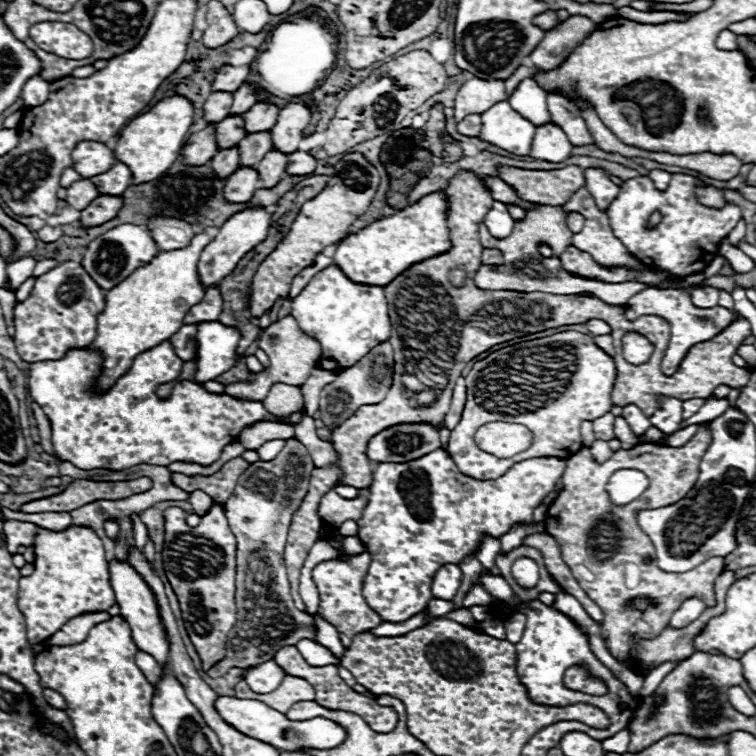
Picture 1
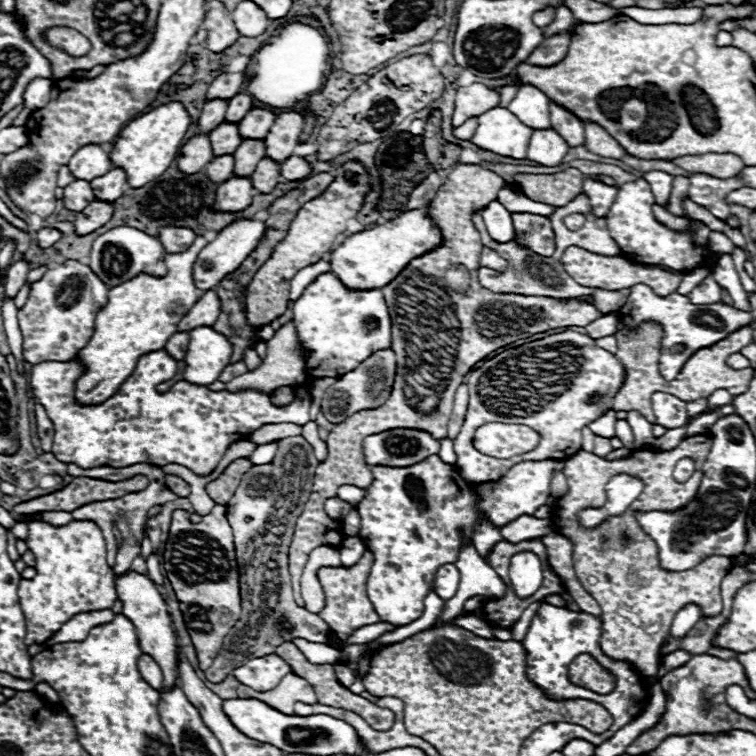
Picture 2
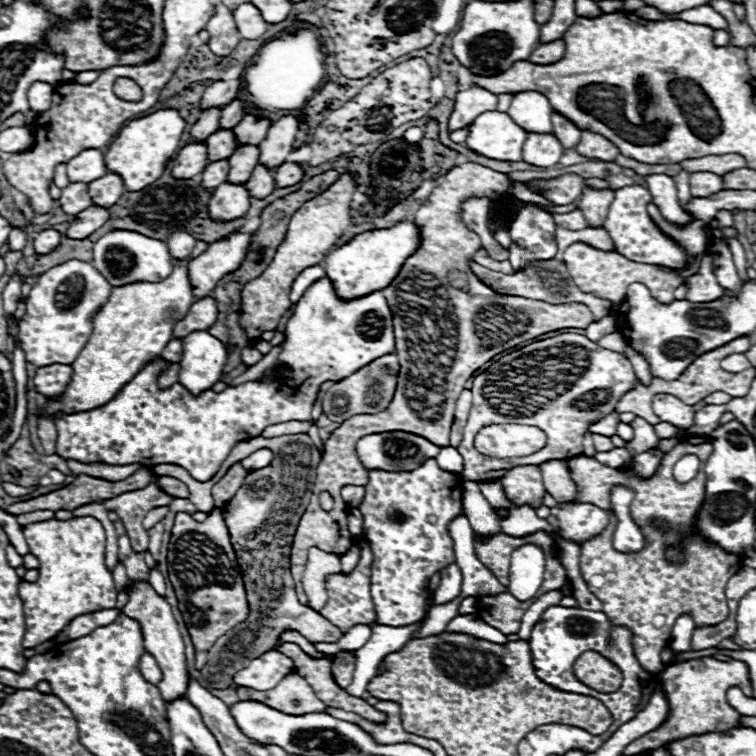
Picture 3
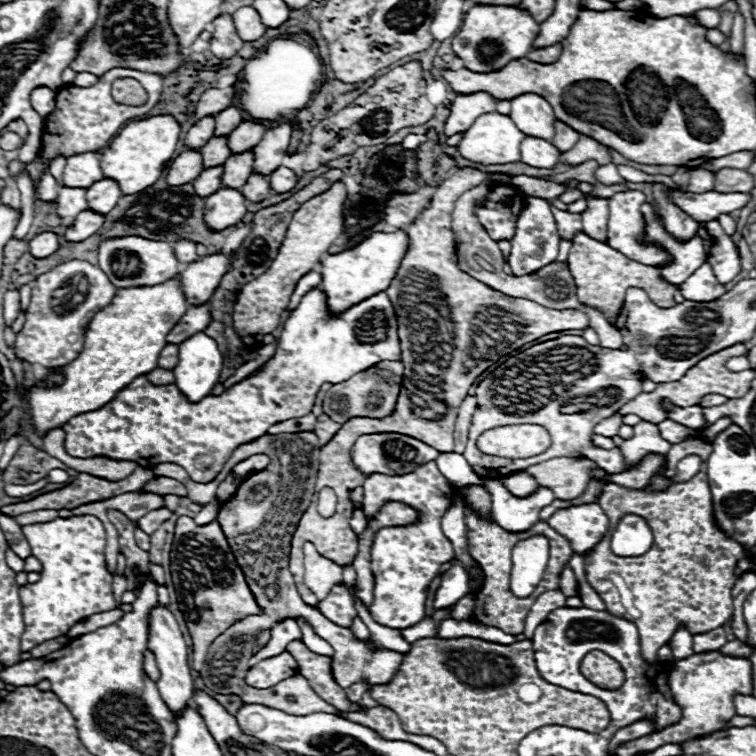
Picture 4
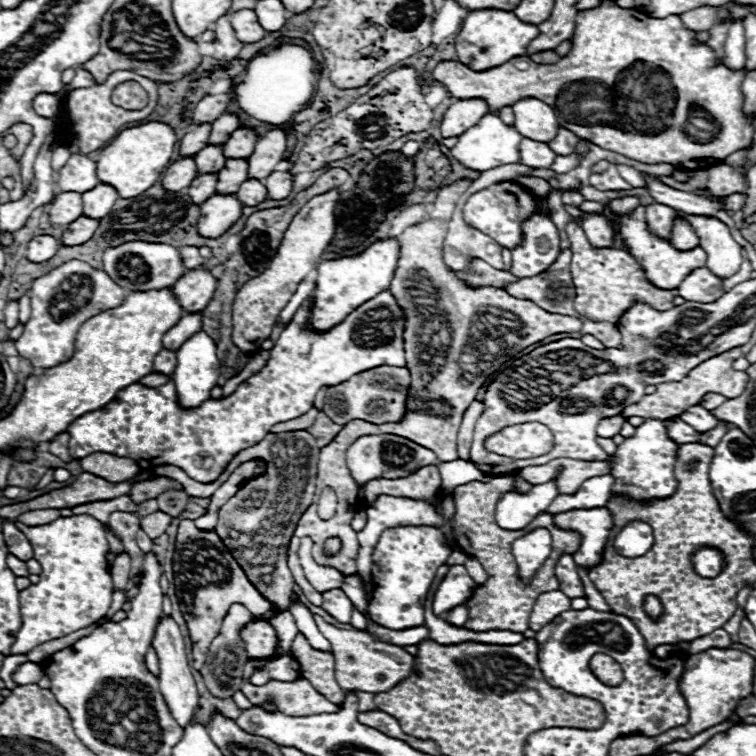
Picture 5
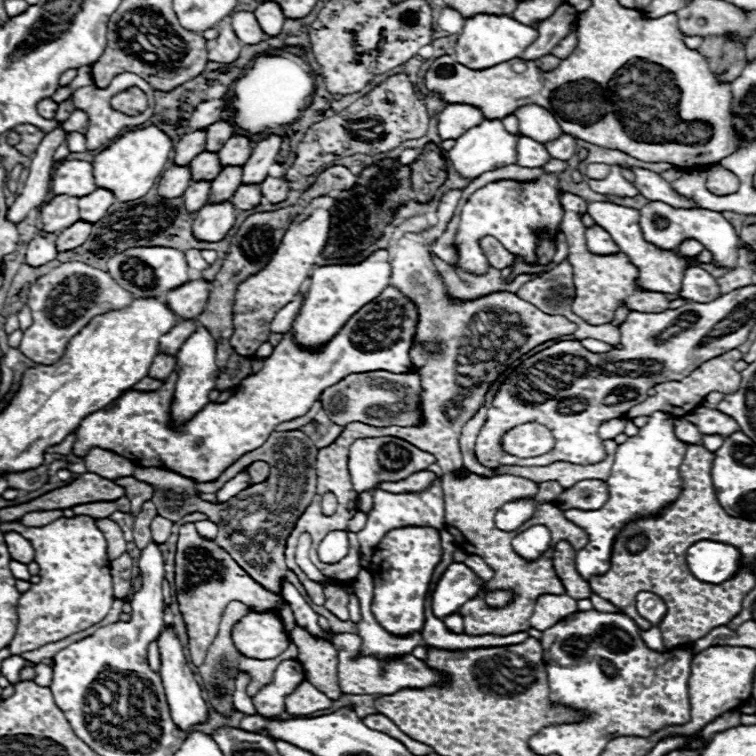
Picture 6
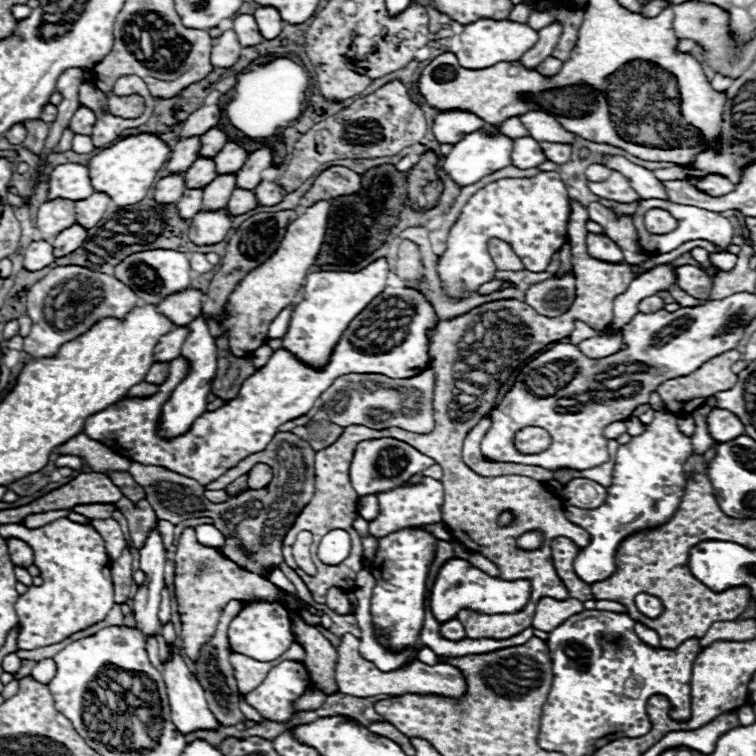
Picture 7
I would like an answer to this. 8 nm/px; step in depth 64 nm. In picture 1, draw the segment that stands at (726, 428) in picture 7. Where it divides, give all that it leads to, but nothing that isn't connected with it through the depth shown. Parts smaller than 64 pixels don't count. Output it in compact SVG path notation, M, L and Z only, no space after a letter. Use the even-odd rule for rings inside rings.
M670 398L668 402L664 402L662 408L658 408L650 416L650 424L656 426L658 430L662 430L664 434L678 430L682 424L682 402L676 398Z

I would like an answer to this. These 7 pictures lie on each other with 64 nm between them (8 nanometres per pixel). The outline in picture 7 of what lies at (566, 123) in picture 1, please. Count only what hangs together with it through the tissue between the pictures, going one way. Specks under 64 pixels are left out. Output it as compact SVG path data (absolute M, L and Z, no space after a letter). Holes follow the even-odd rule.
M542 142L540 144L544 148L544 154L548 160L556 162L556 164L564 164L570 160L572 156L572 144L558 144L558 142Z

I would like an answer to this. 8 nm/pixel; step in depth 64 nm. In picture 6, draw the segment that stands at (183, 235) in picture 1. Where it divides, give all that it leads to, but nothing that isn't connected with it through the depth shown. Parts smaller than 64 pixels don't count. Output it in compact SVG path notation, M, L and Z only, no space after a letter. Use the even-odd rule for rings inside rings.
M190 248L190 250L184 252L184 256L186 256L186 262L188 262L190 268L196 268L196 270L204 270L204 268L208 268L208 262L200 256L200 250Z

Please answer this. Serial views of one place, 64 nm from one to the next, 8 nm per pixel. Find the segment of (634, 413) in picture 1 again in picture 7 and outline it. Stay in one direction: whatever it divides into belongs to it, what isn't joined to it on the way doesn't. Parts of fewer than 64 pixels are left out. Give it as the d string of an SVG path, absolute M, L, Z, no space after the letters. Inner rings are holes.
M658 410L648 428L634 436L628 444L622 444L614 458L612 486L608 488L606 502L594 510L584 510L576 506L568 506L564 516L584 528L590 534L590 544L578 552L574 560L574 572L586 584L606 580L616 572L614 554L618 544L632 532L654 528L668 520L676 506L682 500L686 478L684 478L684 462L692 454L692 442L684 434L680 434L676 416Z

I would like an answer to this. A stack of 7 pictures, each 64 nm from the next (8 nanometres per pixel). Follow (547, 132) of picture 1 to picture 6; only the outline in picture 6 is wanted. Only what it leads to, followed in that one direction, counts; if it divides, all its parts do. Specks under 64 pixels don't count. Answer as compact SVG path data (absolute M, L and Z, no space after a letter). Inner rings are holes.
M520 136L516 152L518 152L518 162L516 164L524 166L524 168L542 168L546 162L552 160L552 156L544 148L544 144L540 144L536 140L530 140L528 136Z

